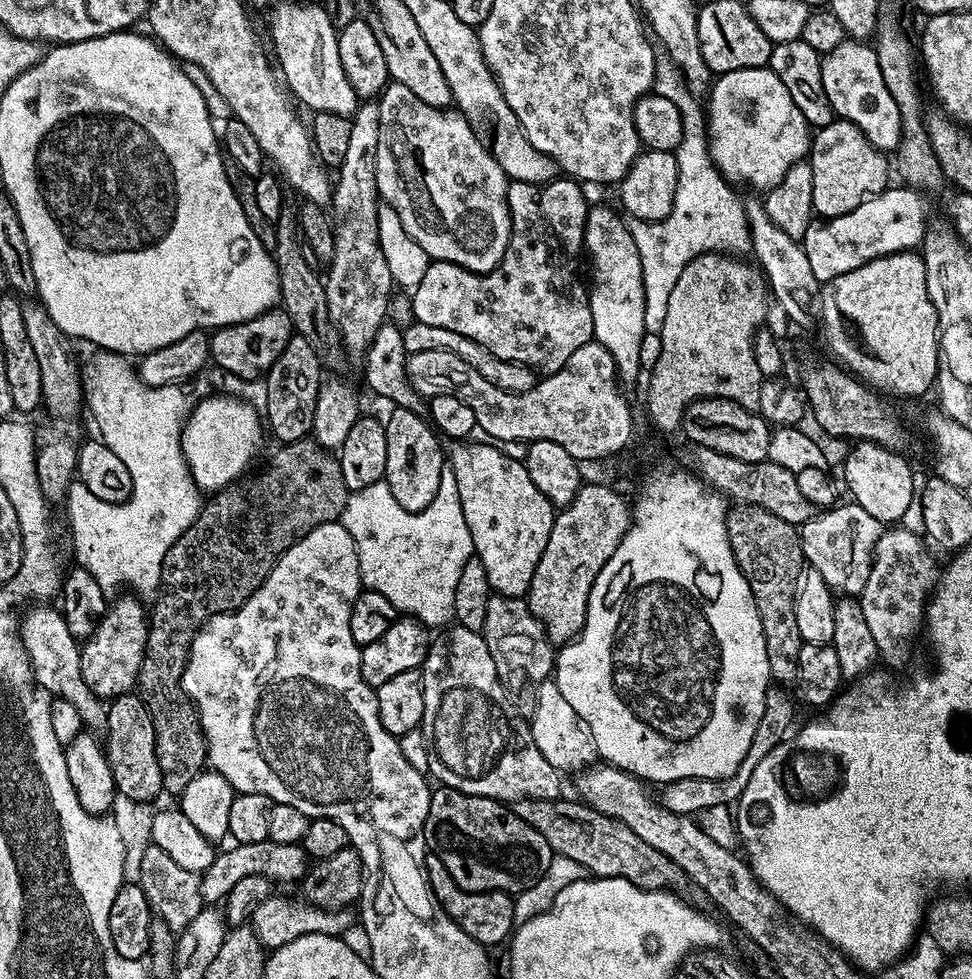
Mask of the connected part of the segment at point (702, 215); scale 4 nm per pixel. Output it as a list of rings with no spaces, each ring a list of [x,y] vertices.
[[[666,54],[656,57],[656,77],[652,87],[655,95],[674,102],[678,114],[682,114],[682,142],[674,153],[678,166],[674,210],[670,210],[664,220],[629,219],[627,226],[634,238],[634,246],[638,246],[638,258],[642,260],[644,326],[647,331],[660,333],[662,322],[666,322],[670,293],[678,283],[678,274],[686,270],[689,262],[707,252],[751,253],[752,239],[744,204],[736,198],[733,185],[716,168],[708,149],[705,109],[689,90],[678,65]]]

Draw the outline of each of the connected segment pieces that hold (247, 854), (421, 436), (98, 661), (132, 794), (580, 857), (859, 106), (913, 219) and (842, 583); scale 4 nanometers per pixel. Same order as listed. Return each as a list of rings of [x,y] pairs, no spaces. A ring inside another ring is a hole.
[[[266,839],[262,842],[236,844],[231,847],[217,854],[212,865],[201,875],[200,885],[205,905],[219,905],[230,894],[230,890],[238,886],[242,878],[261,876],[277,885],[292,884],[295,880],[296,883],[303,881],[310,867],[310,857],[300,844],[279,844]]]
[[[393,407],[392,413],[386,416],[384,429],[386,430],[386,470],[384,480],[390,486],[390,494],[408,512],[420,512],[426,506],[434,502],[438,494],[438,486],[442,482],[442,470],[446,466],[446,452],[440,443],[441,437],[436,428],[421,413],[411,412],[405,408]]]
[[[124,594],[121,596],[124,596],[121,600],[113,599],[109,603],[108,610],[98,622],[94,634],[83,641],[80,650],[82,678],[86,680],[86,685],[90,686],[90,690],[101,698],[115,698],[129,695],[137,687],[140,679],[140,670],[144,666],[144,651],[146,650],[146,642],[148,641],[150,616],[146,608],[143,608],[139,604],[141,601],[135,595]]]
[[[109,703],[107,711],[106,751],[117,793],[132,798],[134,802],[155,801],[155,796],[164,792],[164,775],[156,757],[156,731],[154,726],[150,726],[152,718],[146,718],[145,710],[130,710],[124,704],[114,706]]]
[[[515,800],[512,809],[524,822],[546,838],[553,853],[573,859],[583,871],[597,879],[622,878],[640,889],[649,889],[652,892],[674,891],[686,894],[684,892],[691,890],[692,883],[688,875],[676,862],[666,857],[666,854],[661,854],[654,846],[647,845],[625,823],[618,822],[600,811],[594,811],[581,801],[572,800]]]
[[[846,38],[838,42],[834,50],[823,53],[820,65],[822,86],[826,89],[826,98],[830,98],[833,113],[858,126],[858,130],[862,130],[862,134],[866,134],[869,142],[881,152],[888,154],[899,148],[902,118],[898,102],[894,102],[890,90],[886,90],[875,47],[863,40]]]
[[[911,186],[899,187],[885,188],[882,194],[862,202],[862,206],[857,206],[855,210],[850,210],[850,214],[834,216],[823,222],[813,222],[806,230],[802,243],[816,280],[827,282],[838,278],[838,274],[850,274],[850,270],[858,270],[858,266],[877,260],[879,256],[888,256],[891,252],[916,250],[923,245],[926,235],[924,227],[928,224],[928,208],[924,205],[923,198],[920,197],[923,195]]]
[[[855,502],[844,503],[817,511],[805,524],[799,525],[800,550],[807,567],[818,570],[833,593],[856,598],[866,586],[866,578],[870,578],[872,552],[882,524]]]

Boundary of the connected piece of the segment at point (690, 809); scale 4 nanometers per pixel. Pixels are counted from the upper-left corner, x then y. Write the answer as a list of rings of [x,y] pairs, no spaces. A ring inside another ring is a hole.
[[[769,687],[768,693],[766,694],[766,706],[764,707],[762,718],[758,722],[758,730],[754,734],[754,742],[750,746],[746,758],[740,763],[738,770],[733,776],[728,776],[724,780],[699,780],[698,778],[675,780],[673,784],[663,785],[659,789],[659,804],[666,810],[674,810],[674,814],[682,814],[683,816],[690,817],[702,814],[714,806],[722,806],[723,804],[729,806],[735,805],[742,793],[746,790],[746,786],[750,782],[750,778],[754,774],[758,762],[762,762],[762,758],[766,758],[766,754],[773,752],[785,737],[789,735],[788,727],[792,724],[794,708],[791,698],[784,692],[787,691],[783,687]]]

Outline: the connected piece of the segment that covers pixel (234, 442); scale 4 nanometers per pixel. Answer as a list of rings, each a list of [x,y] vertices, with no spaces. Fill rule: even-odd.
[[[231,394],[219,395],[197,399],[180,431],[182,454],[197,488],[204,494],[220,492],[245,475],[253,467],[252,459],[264,440],[264,432],[266,436],[266,424],[257,405]]]

